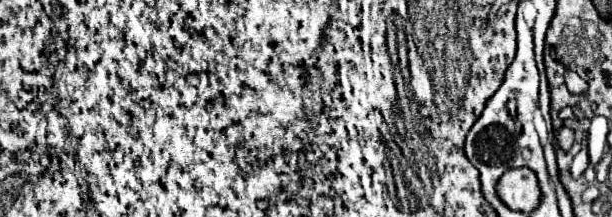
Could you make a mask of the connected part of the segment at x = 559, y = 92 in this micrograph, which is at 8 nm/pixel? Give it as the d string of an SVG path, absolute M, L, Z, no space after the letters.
M549 84L551 86L551 116L553 116L553 126L555 126L555 130L559 130L561 126L563 126L563 120L559 118L559 112L561 112L561 108L565 108L565 106L569 106L569 98L573 98L569 92L567 92L567 88L563 86L557 86L555 88L555 84Z

